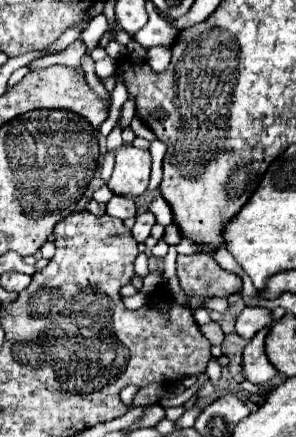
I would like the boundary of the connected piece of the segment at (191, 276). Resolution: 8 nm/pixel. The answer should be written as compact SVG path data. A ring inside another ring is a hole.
M210 254L178 256L178 278L194 306L200 306L198 302L208 296L226 298L238 294L242 286L242 280L236 274L222 270Z

